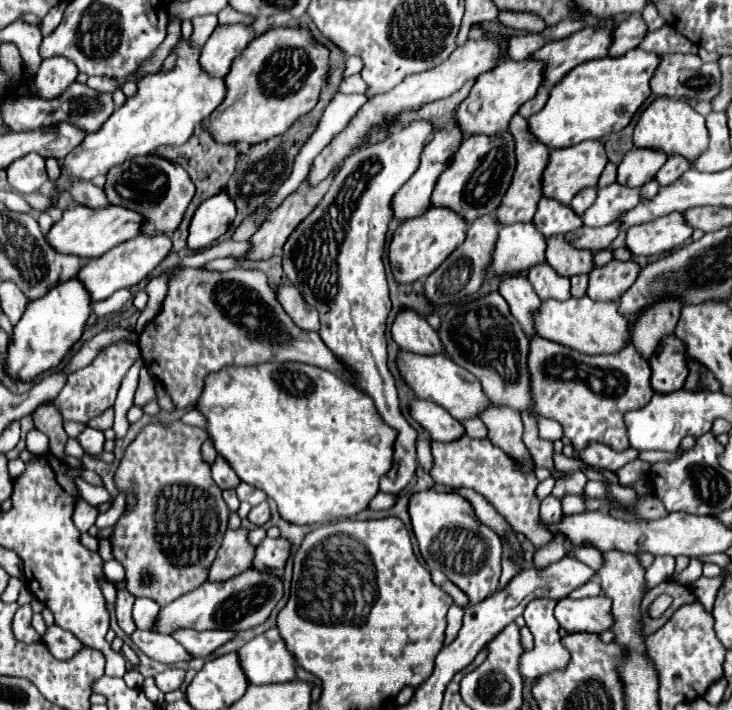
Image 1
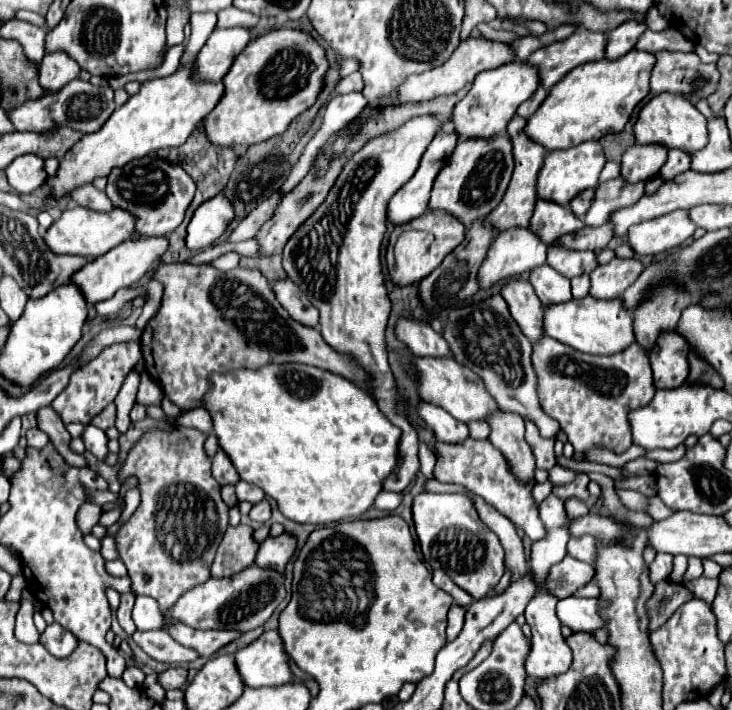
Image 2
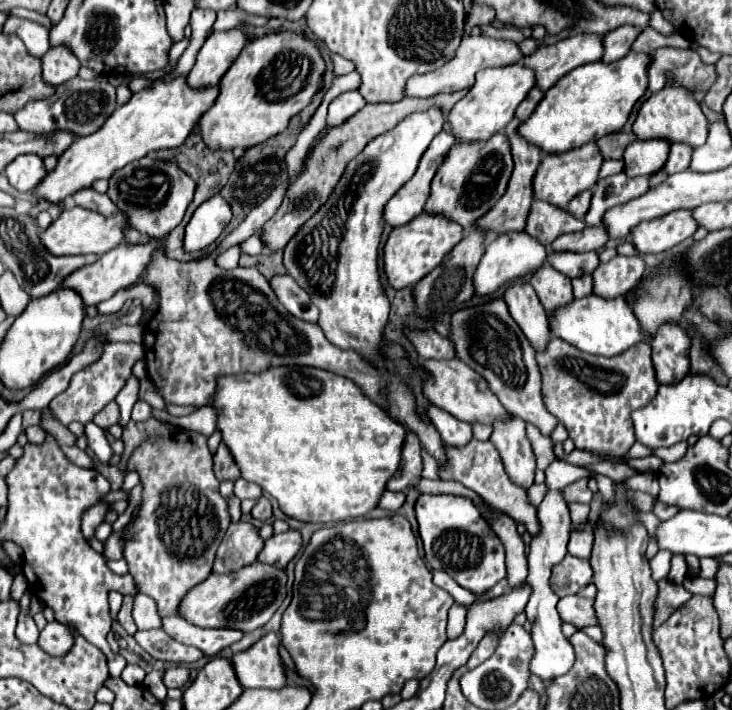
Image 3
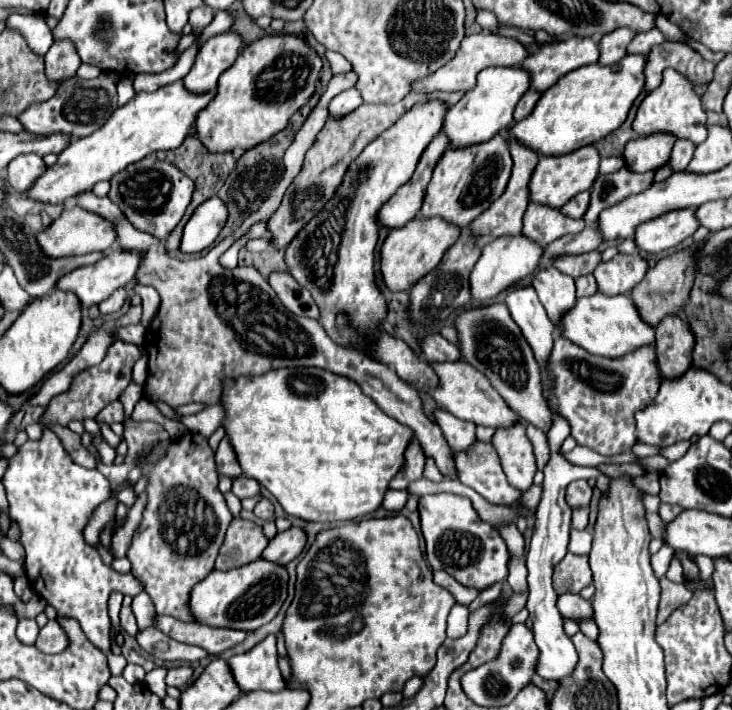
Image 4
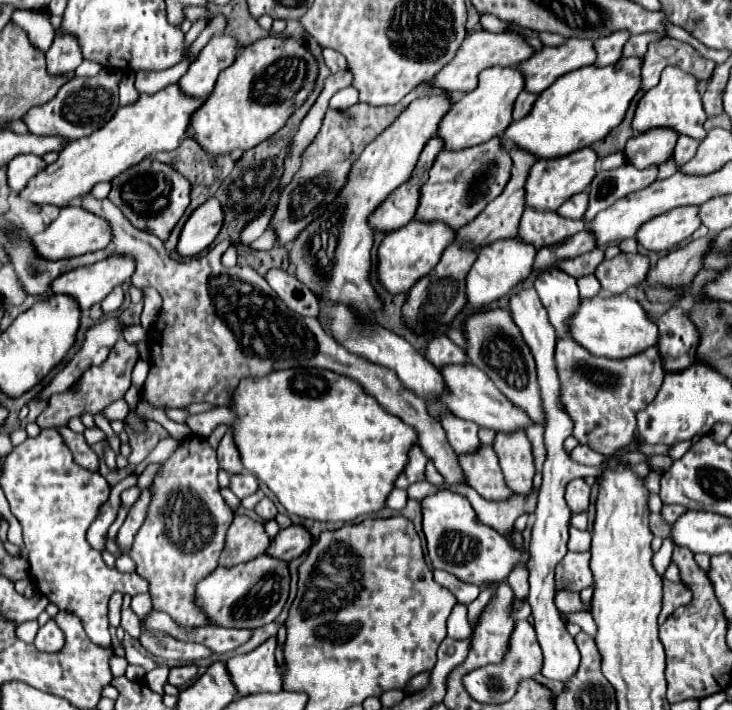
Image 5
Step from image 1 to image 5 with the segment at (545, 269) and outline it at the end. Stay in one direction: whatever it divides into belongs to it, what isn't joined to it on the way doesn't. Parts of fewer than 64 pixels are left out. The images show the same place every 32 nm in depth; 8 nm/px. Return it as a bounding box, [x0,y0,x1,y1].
[534,268,582,338]

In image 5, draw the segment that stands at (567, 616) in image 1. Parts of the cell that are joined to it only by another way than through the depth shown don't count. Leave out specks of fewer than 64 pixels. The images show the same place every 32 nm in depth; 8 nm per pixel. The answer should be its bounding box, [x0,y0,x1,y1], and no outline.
[554,592,586,614]

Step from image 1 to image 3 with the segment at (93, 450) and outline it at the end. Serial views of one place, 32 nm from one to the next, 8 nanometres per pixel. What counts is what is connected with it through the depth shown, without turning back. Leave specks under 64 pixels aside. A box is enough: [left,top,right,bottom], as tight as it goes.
[86,422,114,464]

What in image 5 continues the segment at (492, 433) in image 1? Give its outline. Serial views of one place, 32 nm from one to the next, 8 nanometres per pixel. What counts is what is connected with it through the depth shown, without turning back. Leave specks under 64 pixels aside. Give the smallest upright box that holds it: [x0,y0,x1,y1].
[494,432,534,496]

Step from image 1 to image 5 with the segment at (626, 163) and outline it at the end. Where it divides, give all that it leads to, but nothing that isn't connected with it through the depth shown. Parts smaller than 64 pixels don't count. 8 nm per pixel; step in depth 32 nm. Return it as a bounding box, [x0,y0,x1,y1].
[624,128,676,168]

